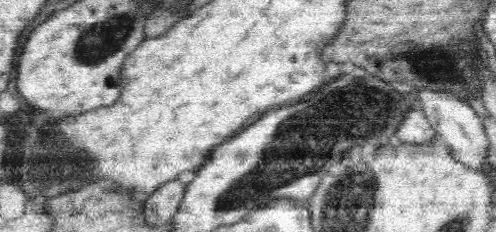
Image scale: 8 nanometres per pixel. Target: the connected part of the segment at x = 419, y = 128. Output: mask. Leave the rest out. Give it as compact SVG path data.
M411 111L405 122L399 127L395 135L395 142L391 142L391 147L396 149L403 145L411 147L426 147L437 143L437 133L425 118L421 111Z

